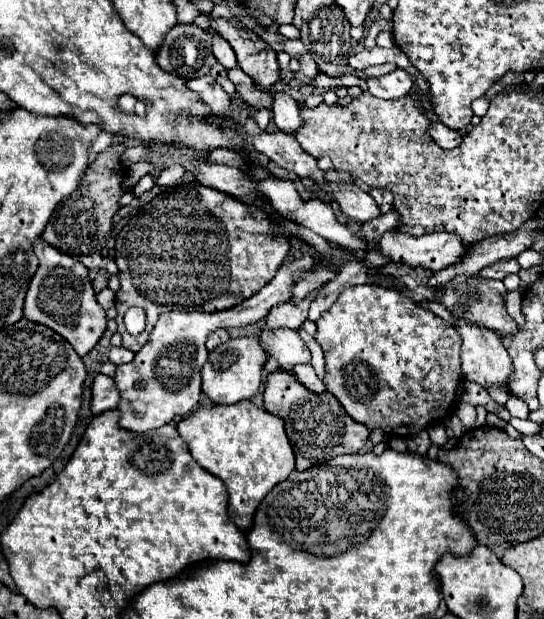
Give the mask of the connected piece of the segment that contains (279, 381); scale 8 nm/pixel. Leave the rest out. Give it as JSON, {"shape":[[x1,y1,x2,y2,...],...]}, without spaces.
{"shape":[[279,369,279,371,269,373,265,393,263,393,263,407,271,415,277,415,285,421,285,433,295,451,299,471,305,471,313,465,325,463,345,453,359,453,365,441,369,439,369,429,353,421,331,393,309,391,289,371]]}

